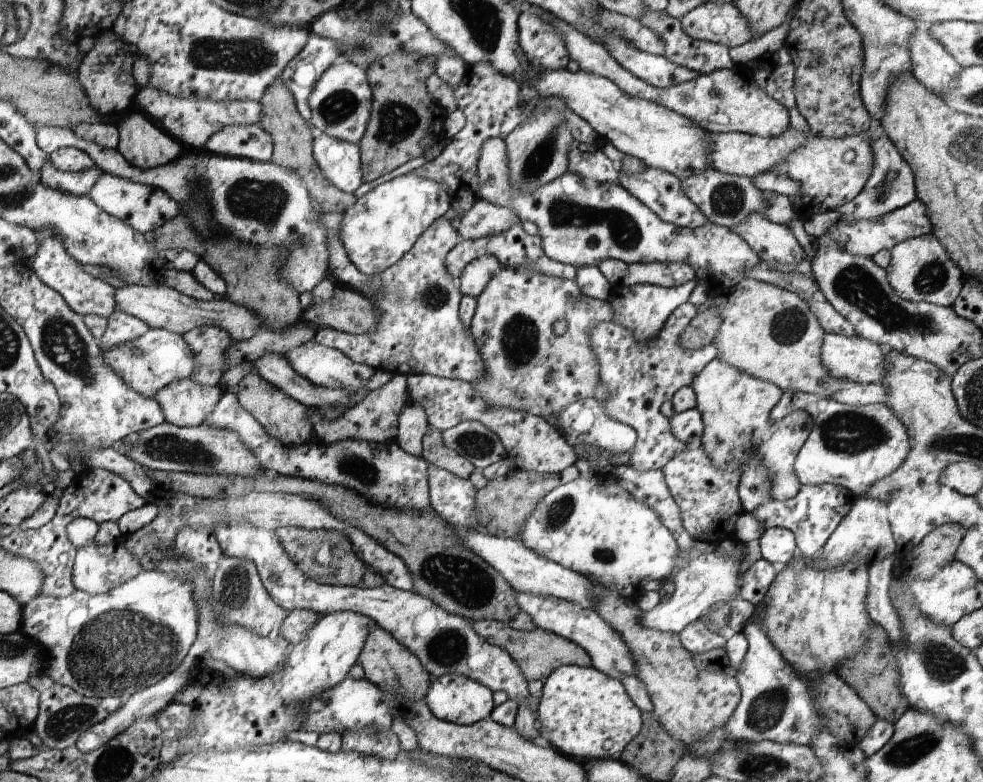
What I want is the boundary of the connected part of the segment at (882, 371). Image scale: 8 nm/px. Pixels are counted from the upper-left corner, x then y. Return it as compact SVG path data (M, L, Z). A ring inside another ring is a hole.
M826 333L821 344L821 365L833 375L835 379L853 381L864 385L865 383L883 384L887 375L885 360L887 348L872 341L862 340L858 335L846 336L836 333Z

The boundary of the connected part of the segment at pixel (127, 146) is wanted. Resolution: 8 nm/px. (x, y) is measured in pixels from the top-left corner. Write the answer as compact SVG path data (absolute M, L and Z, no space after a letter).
M132 108L125 115L120 115L117 119L117 129L119 130L119 143L117 149L135 167L141 169L156 169L157 166L169 164L176 161L180 154L180 144L172 140L167 132L162 132L158 126L154 126L144 112Z

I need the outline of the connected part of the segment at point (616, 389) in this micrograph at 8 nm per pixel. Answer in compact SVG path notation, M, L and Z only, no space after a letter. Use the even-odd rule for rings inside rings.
M693 304L680 305L665 322L653 346L643 346L636 338L626 336L626 327L614 321L602 321L589 330L594 352L600 359L600 382L613 390L611 400L600 402L605 413L616 422L630 426L637 432L635 447L631 450L629 467L637 471L655 471L668 465L672 458L690 448L672 430L670 414L662 410L674 393L694 382L709 362L717 358L717 348L710 342L697 350L689 350L682 343L686 326L698 316Z

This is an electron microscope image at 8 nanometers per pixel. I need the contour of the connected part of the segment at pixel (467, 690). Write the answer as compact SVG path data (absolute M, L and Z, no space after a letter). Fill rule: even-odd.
M446 675L432 679L432 686L424 698L439 719L449 723L458 723L459 725L471 725L475 722L491 716L492 708L492 691L486 685L476 682L474 679L466 678L462 675Z

